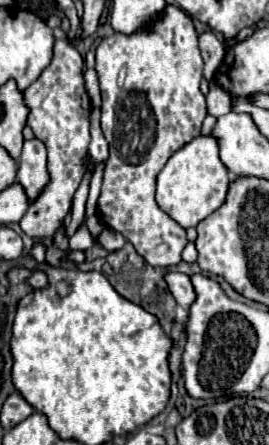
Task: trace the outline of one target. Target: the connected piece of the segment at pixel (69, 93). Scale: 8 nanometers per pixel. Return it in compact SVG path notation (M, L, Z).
M70 32L70 38L58 40L54 46L54 58L50 66L40 74L40 78L24 90L26 104L30 108L28 126L34 130L36 138L44 142L48 150L48 172L50 184L30 206L26 216L20 220L20 228L30 238L52 238L54 232L62 226L62 220L72 208L72 196L86 172L86 152L90 142L90 112L92 102L84 88L84 58L74 46L76 34Z

